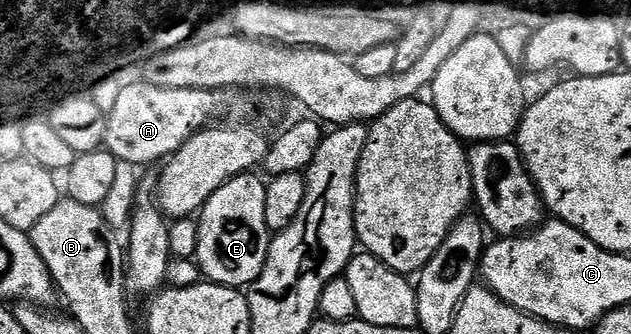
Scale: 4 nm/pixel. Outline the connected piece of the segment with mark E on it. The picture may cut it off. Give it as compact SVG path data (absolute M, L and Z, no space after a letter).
M248 172L231 178L224 186L217 188L217 192L213 192L213 196L209 196L209 200L197 215L199 239L197 240L195 258L199 263L202 277L206 281L215 282L219 286L247 288L257 280L257 276L261 276L261 272L265 268L273 234L265 224L265 192L267 187L264 179L259 179L257 175L258 173Z

